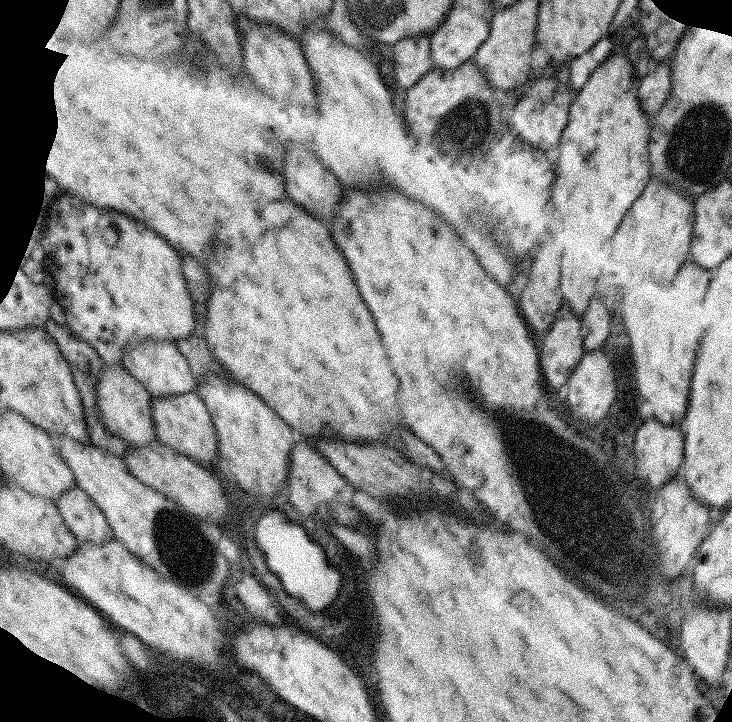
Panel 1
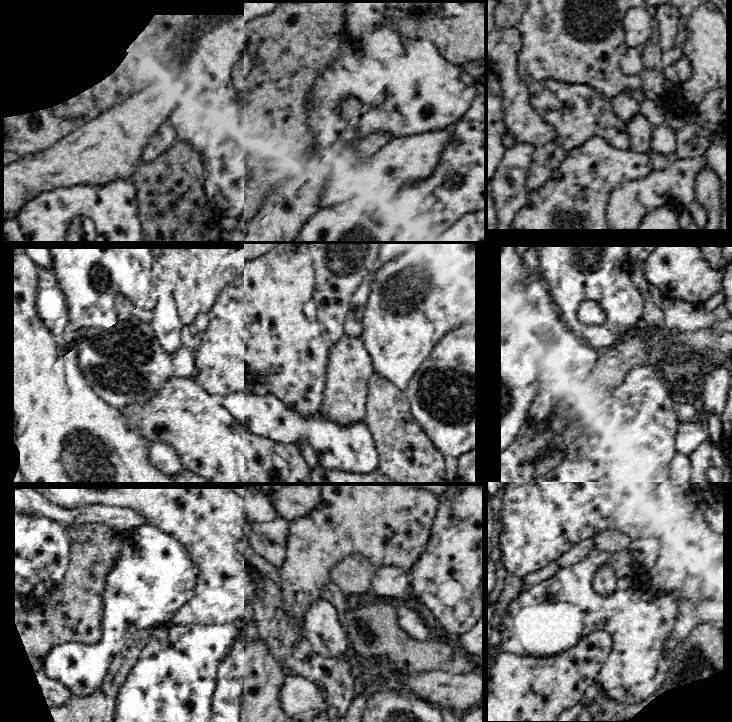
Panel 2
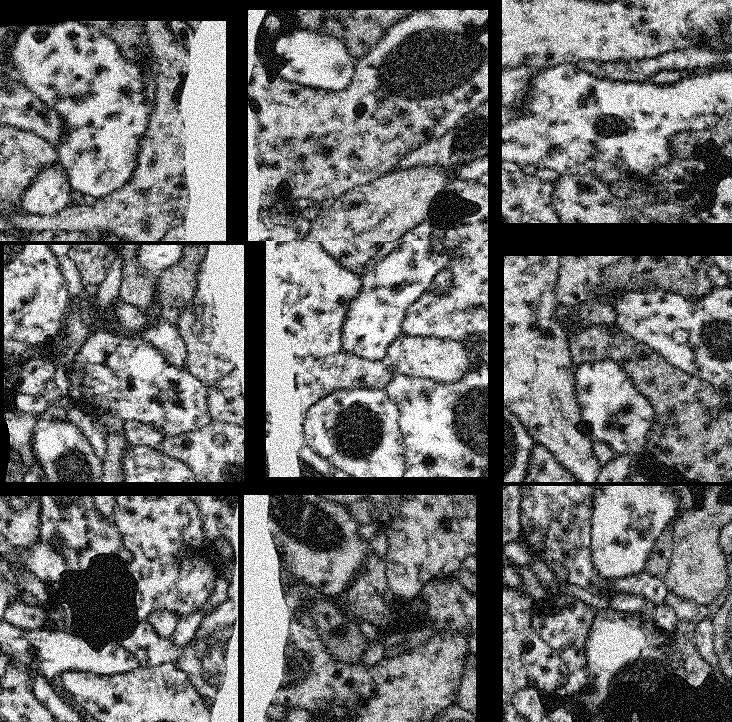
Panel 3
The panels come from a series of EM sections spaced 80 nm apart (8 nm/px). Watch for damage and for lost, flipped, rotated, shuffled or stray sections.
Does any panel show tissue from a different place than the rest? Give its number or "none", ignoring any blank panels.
1

